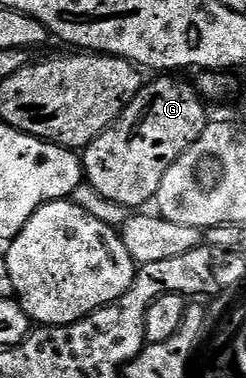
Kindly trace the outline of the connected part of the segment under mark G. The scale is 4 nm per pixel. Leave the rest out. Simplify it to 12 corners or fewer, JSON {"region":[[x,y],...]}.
{"region":[[163,73],[81,151],[85,181],[143,209],[209,116]]}

